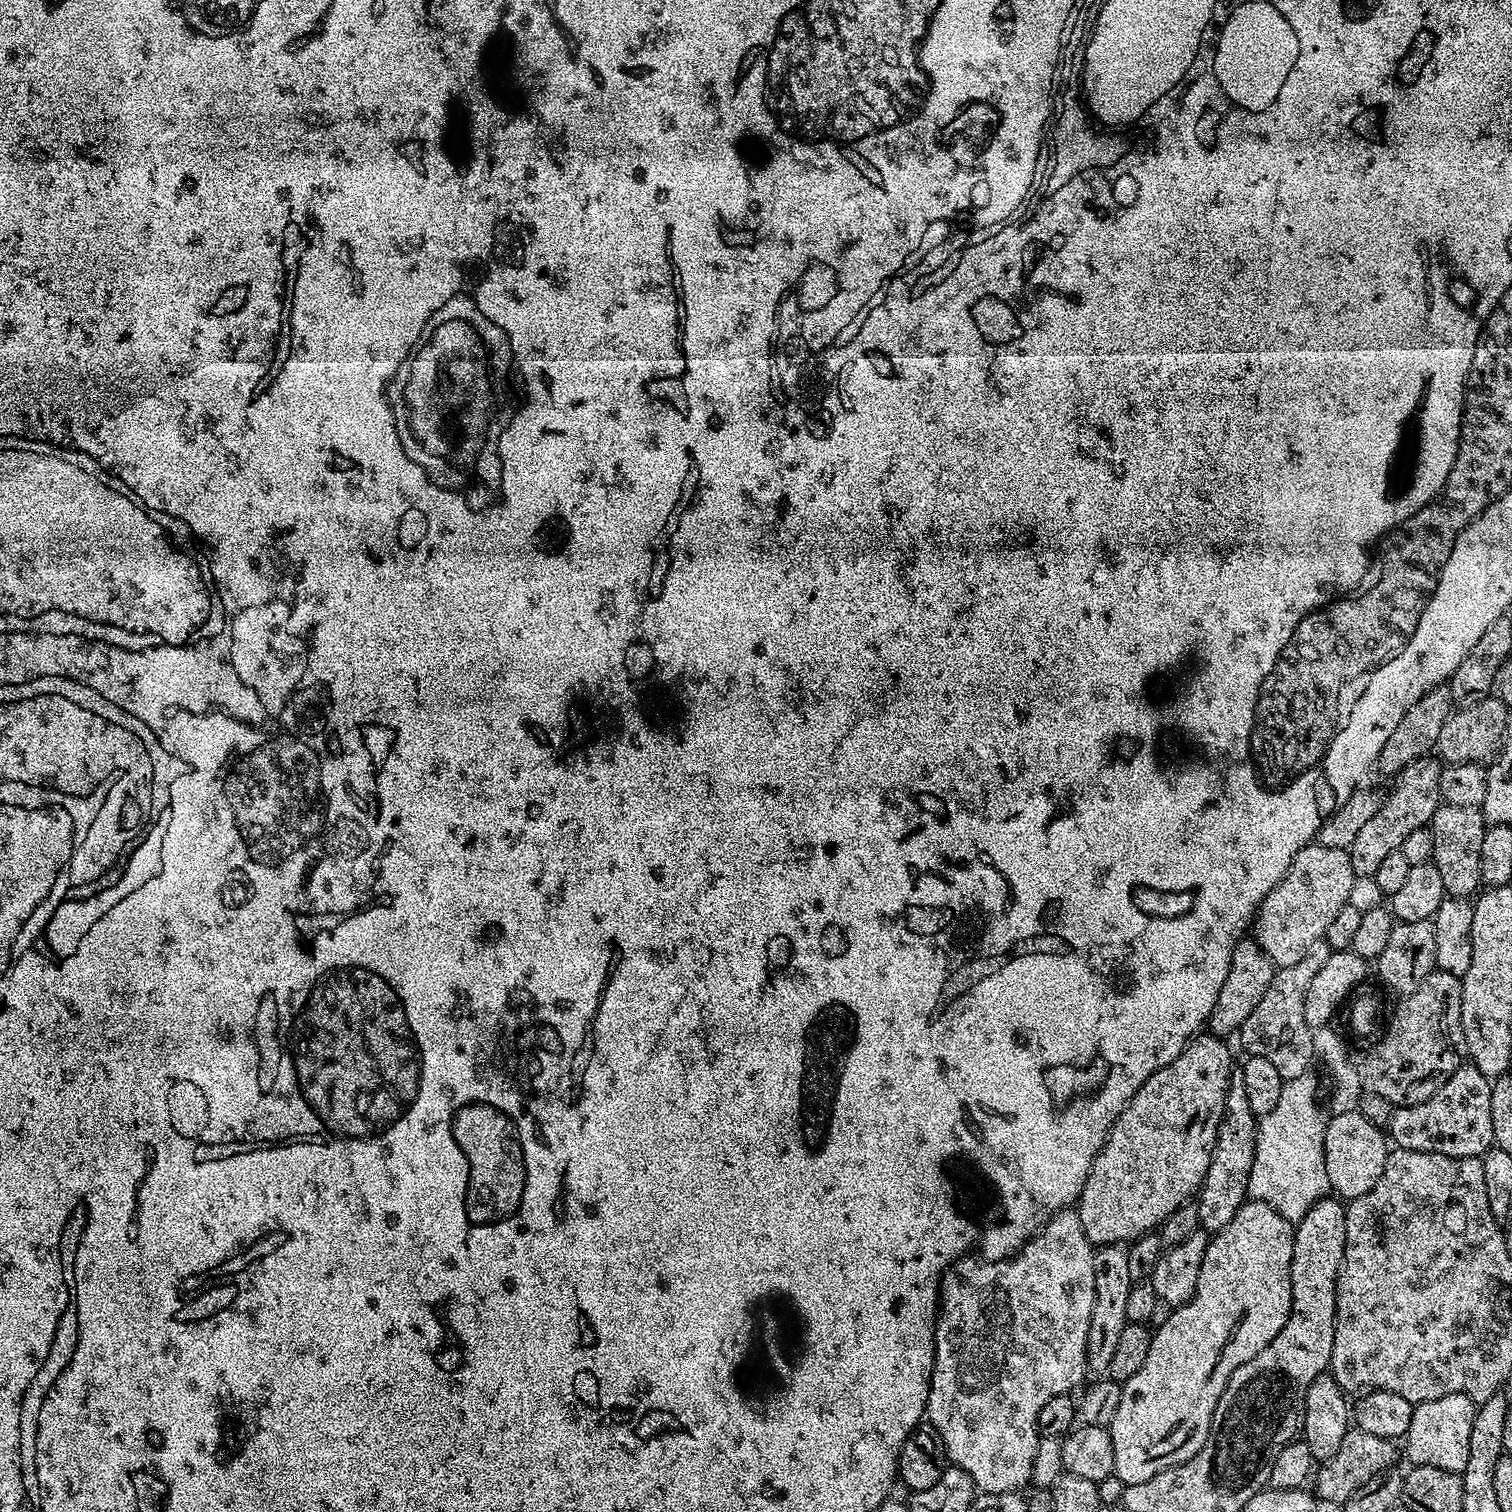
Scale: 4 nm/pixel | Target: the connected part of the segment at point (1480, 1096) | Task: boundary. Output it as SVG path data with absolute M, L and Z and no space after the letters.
M1470 1062L1460 1065L1454 1074L1426 1102L1421 1104L1406 1104L1393 1111L1387 1131L1395 1147L1419 1152L1433 1152L1447 1156L1478 1156L1483 1157L1489 1148L1493 1147L1494 1122L1490 1122L1490 1090L1492 1085L1489 1077L1480 1073Z

